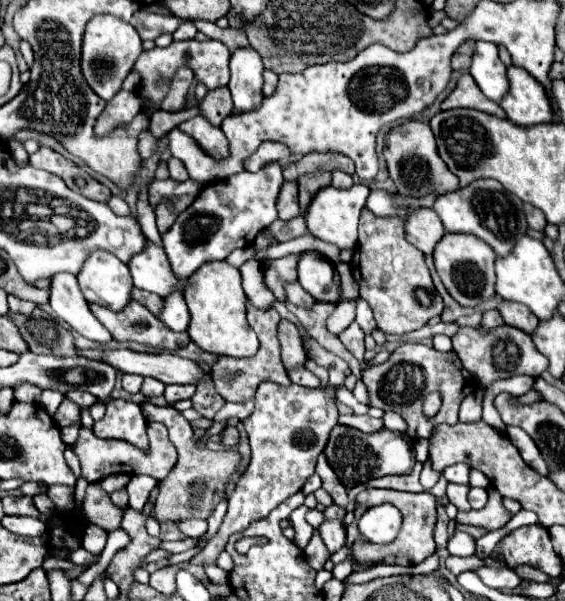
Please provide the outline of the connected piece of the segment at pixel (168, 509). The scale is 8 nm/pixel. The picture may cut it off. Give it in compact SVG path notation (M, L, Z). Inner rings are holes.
M143 404L141 406L143 416L147 420L155 420L155 422L163 422L169 430L169 440L173 442L173 446L179 452L179 460L175 464L175 468L169 472L169 476L159 482L159 494L155 500L155 514L159 518L159 522L181 522L187 518L201 518L207 520L213 512L213 494L225 494L227 490L227 482L229 478L237 472L237 466L241 464L241 454L233 448L221 450L221 452L213 452L209 448L197 448L197 442L193 442L193 428L191 424L185 420L185 416L181 412L177 412L171 406L159 408L153 404Z

